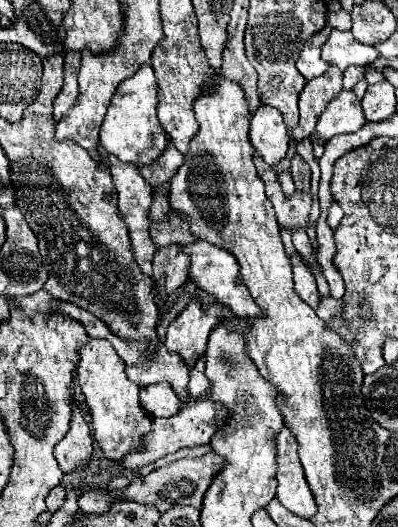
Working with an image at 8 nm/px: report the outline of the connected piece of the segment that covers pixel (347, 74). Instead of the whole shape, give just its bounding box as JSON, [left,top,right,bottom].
[343,66,369,90]

